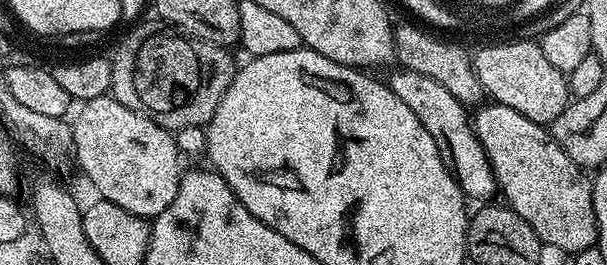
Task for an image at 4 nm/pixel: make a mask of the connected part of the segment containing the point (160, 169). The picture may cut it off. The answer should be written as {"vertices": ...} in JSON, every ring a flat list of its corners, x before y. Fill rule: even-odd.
{"vertices":[[111,94,83,101,72,125,74,157,101,200,114,202,130,214,155,218,174,202,182,175,182,153,175,135,141,112,122,106]]}

